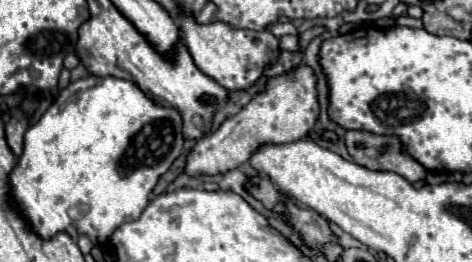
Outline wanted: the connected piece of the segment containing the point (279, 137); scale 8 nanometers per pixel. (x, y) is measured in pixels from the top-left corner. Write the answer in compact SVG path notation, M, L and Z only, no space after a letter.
M298 66L286 76L270 78L266 92L254 96L236 116L228 118L218 130L206 134L190 148L184 172L188 176L216 176L242 168L266 144L288 144L306 138L318 120L318 112L316 78L308 66Z

